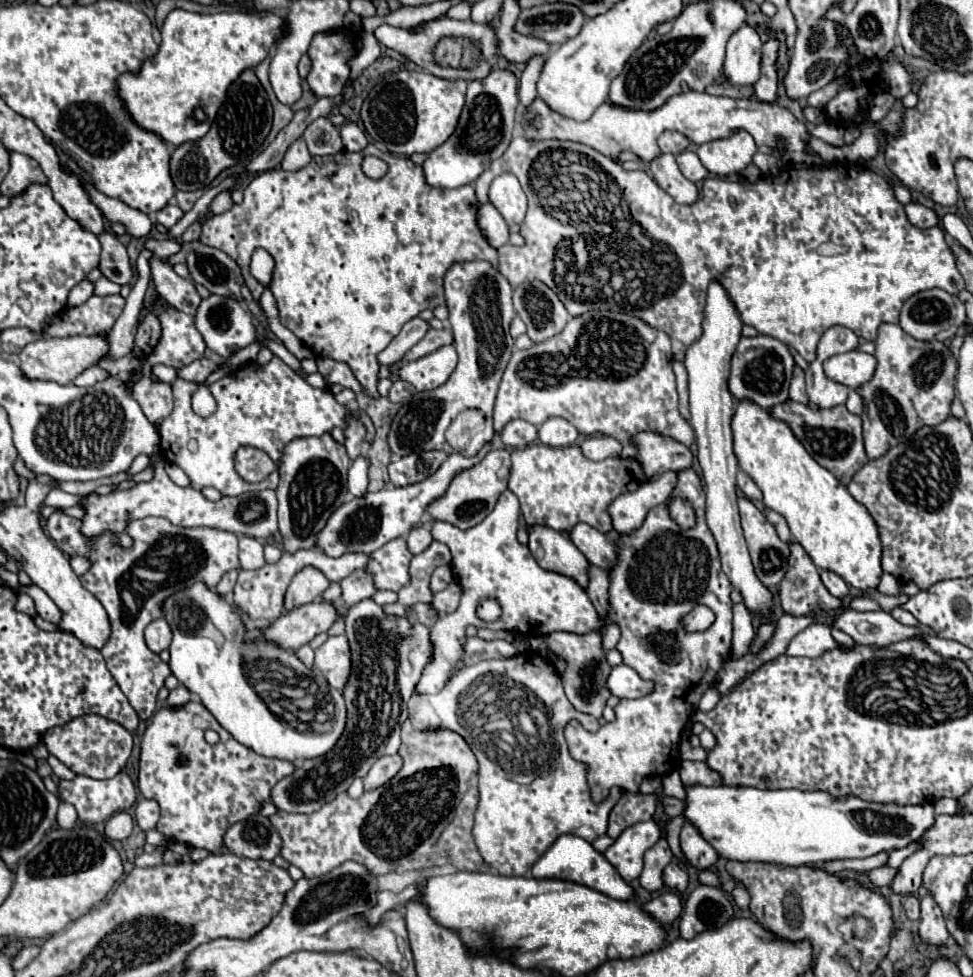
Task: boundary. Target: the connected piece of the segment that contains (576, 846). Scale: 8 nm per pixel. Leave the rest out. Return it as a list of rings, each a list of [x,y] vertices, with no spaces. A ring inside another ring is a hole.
[[[561,835],[547,851],[545,855],[533,865],[531,875],[535,879],[563,879],[563,881],[573,881],[581,883],[585,887],[591,887],[595,891],[601,891],[603,895],[609,895],[619,901],[629,901],[633,897],[633,887],[623,881],[623,877],[611,867],[611,863],[591,847],[585,839],[577,835]]]

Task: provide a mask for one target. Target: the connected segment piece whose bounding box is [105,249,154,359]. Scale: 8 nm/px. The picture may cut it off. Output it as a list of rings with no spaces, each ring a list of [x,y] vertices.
[[[143,249],[137,259],[137,281],[127,297],[127,305],[125,305],[123,313],[119,315],[113,329],[105,337],[109,343],[109,351],[107,351],[105,359],[121,359],[133,351],[133,337],[135,337],[137,323],[139,323],[139,311],[143,307],[145,289],[151,281],[151,269],[149,269],[151,257],[154,257],[153,253]]]

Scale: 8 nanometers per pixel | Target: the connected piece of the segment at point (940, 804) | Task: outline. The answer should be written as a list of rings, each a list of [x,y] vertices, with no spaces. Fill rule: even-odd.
[[[941,797],[933,801],[933,809],[935,813],[945,813],[945,815],[955,815],[957,813],[957,801],[949,799],[949,797]]]

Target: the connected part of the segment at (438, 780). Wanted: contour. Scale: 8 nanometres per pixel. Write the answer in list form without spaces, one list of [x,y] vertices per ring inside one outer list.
[[[405,721],[401,727],[399,755],[403,759],[401,771],[389,783],[373,791],[365,791],[359,799],[349,797],[349,793],[339,793],[331,803],[325,803],[311,815],[295,815],[285,811],[271,815],[269,821],[281,837],[281,857],[299,867],[307,879],[325,875],[349,859],[365,865],[375,877],[387,875],[391,871],[403,873],[423,867],[441,867],[447,863],[461,871],[479,871],[483,859],[471,835],[475,807],[479,803],[477,759],[467,747],[465,739],[453,731],[443,729],[417,731],[409,721]]]

